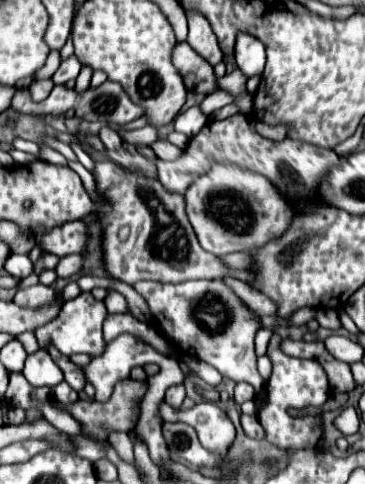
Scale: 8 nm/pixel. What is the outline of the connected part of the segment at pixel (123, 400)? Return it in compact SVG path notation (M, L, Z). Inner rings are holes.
M125 379L117 383L111 399L107 403L97 403L97 401L77 401L71 405L59 405L65 407L75 419L81 421L83 429L91 433L93 437L107 439L107 431L117 429L117 431L131 431L137 417L139 405L143 395L145 395L147 383L139 383L133 379Z

